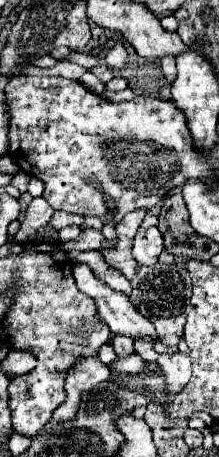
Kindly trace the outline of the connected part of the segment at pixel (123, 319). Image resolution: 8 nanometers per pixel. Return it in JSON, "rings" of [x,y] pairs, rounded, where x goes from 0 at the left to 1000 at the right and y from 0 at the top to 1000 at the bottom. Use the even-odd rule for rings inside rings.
{"rings":[[[333,573],[333,608],[352,630],[434,656],[452,691],[479,700],[516,731],[589,735],[607,744],[680,740],[689,748],[717,748],[708,713],[607,674],[571,643],[525,639],[479,617],[443,613],[397,578]]]}

